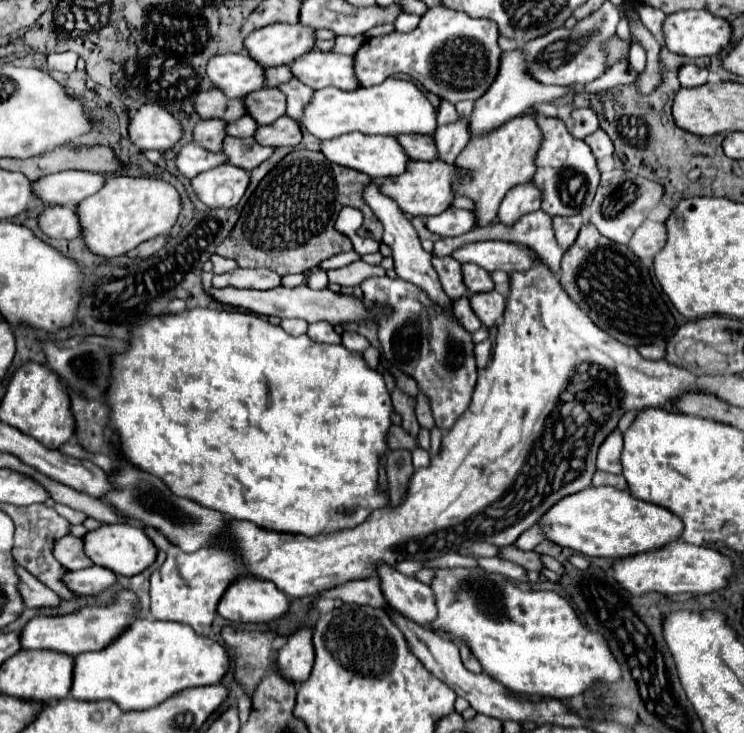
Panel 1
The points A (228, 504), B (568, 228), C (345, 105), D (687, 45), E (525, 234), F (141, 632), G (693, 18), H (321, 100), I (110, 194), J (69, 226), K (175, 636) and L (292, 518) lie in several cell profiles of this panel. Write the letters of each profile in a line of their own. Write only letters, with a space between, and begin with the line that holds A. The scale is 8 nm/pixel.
A L
B
C H
D G
E
F K
I
J

